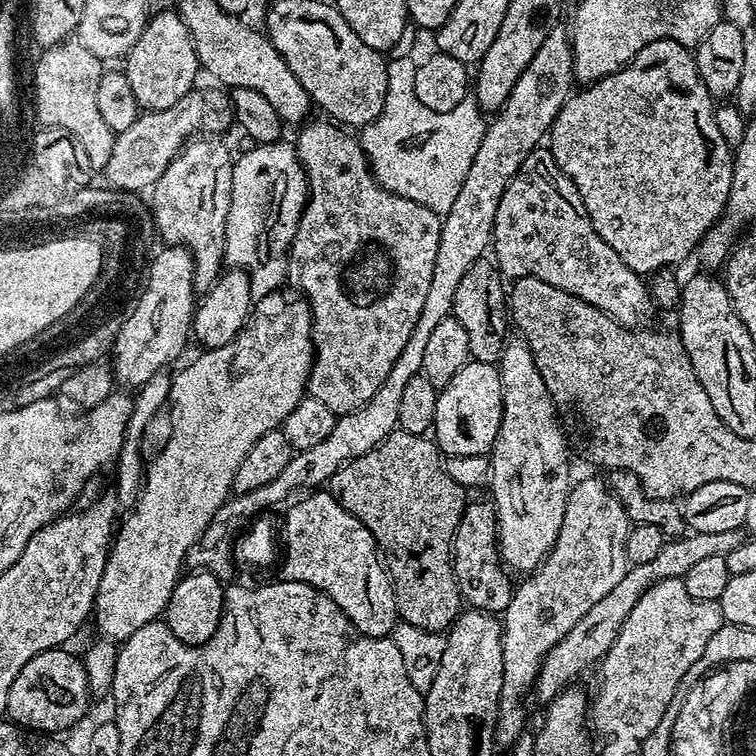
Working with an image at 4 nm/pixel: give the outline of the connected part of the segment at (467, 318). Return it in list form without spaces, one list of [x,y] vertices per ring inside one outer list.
[[[482,258],[462,274],[458,282],[458,290],[454,290],[452,316],[462,322],[462,330],[466,330],[466,339],[470,342],[468,355],[471,359],[487,364],[496,364],[500,359],[510,332],[510,313],[506,307],[506,284],[502,273],[491,259]]]

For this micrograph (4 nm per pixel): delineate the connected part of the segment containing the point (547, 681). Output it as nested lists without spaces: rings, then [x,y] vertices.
[[[739,530],[722,531],[715,534],[702,534],[701,532],[686,534],[665,541],[662,550],[658,552],[653,561],[631,565],[628,572],[623,575],[621,581],[606,594],[605,598],[596,602],[578,620],[577,625],[562,638],[561,642],[555,643],[547,652],[546,658],[540,664],[539,673],[536,676],[534,694],[541,699],[541,703],[547,704],[557,694],[573,683],[574,679],[582,670],[590,664],[595,665],[602,660],[610,646],[617,640],[621,632],[622,624],[626,622],[630,612],[637,605],[638,598],[659,581],[683,579],[690,568],[704,558],[714,556],[727,556],[735,547],[740,546],[745,535]]]

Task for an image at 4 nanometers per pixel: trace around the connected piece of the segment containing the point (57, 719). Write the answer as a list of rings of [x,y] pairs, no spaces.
[[[63,647],[51,648],[26,662],[22,670],[18,670],[18,678],[14,678],[14,686],[10,686],[7,719],[11,723],[33,732],[45,734],[64,734],[84,716],[88,706],[90,689],[79,655],[71,656]]]

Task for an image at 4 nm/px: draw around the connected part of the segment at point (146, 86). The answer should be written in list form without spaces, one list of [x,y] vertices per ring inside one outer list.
[[[179,11],[158,12],[149,19],[138,42],[134,42],[123,61],[122,70],[130,82],[130,90],[134,92],[138,106],[146,112],[166,110],[193,91],[195,84],[192,83],[201,66],[190,30],[186,30],[186,22],[182,22]]]

